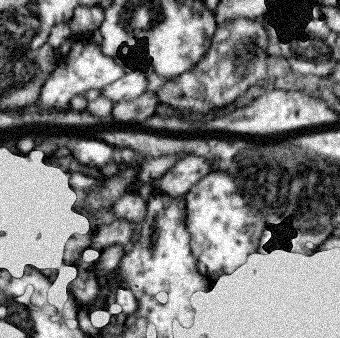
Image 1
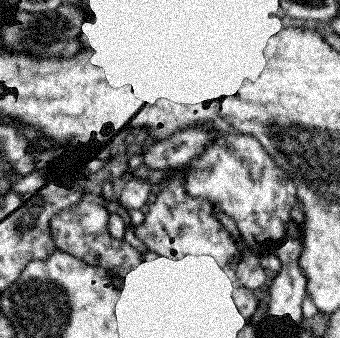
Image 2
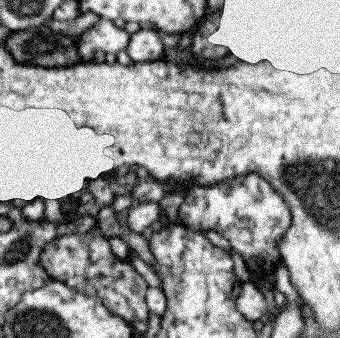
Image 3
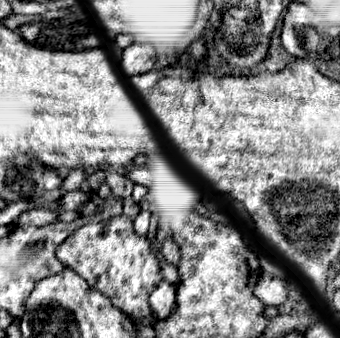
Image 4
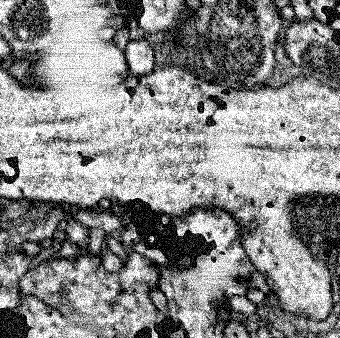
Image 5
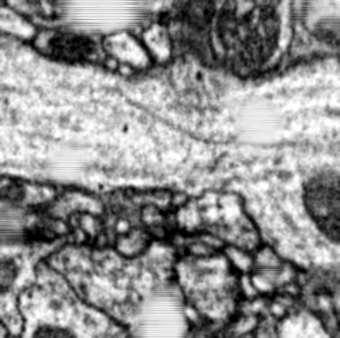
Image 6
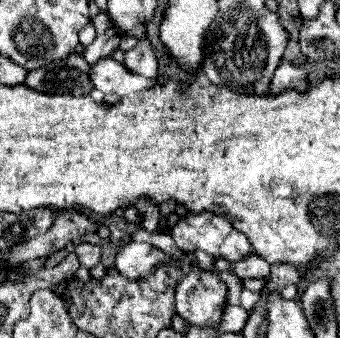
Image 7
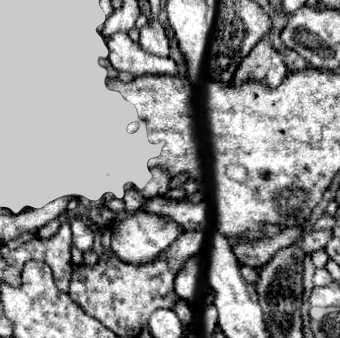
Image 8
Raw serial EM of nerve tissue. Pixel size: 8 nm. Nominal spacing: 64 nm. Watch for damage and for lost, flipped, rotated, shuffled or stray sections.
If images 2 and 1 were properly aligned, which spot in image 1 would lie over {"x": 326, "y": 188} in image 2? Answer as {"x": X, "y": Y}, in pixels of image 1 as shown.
{"x": 301, "y": 225}

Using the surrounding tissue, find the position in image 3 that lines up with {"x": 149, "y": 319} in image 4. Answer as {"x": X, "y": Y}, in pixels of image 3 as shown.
{"x": 147, "y": 327}

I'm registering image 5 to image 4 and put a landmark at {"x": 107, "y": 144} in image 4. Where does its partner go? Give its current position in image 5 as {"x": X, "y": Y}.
{"x": 74, "y": 176}

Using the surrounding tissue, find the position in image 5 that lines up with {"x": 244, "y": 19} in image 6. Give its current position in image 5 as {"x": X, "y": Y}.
{"x": 230, "y": 46}

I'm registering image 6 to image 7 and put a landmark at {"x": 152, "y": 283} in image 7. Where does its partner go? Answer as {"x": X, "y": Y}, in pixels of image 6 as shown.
{"x": 154, "y": 266}

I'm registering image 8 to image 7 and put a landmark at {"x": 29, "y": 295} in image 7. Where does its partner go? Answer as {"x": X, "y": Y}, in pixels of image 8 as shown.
{"x": 22, "y": 265}

